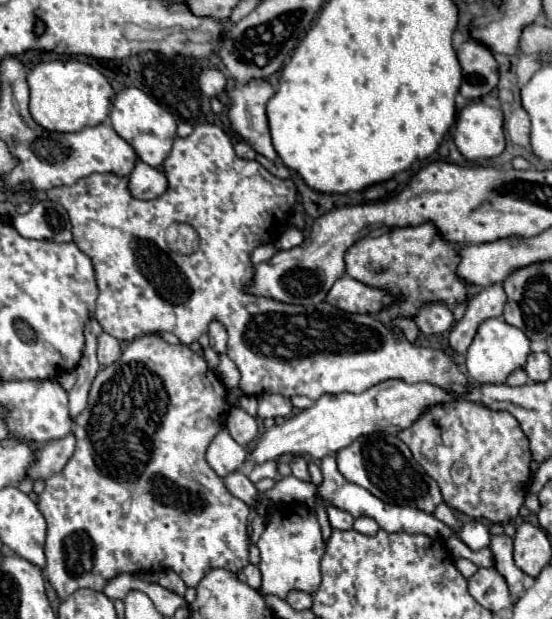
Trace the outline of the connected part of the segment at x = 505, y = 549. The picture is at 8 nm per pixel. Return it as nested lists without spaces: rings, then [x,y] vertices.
[[[493,535],[489,549],[493,551],[497,571],[507,579],[511,595],[519,597],[519,593],[523,591],[521,579],[523,579],[525,573],[513,563],[513,539],[507,537],[507,535]]]

